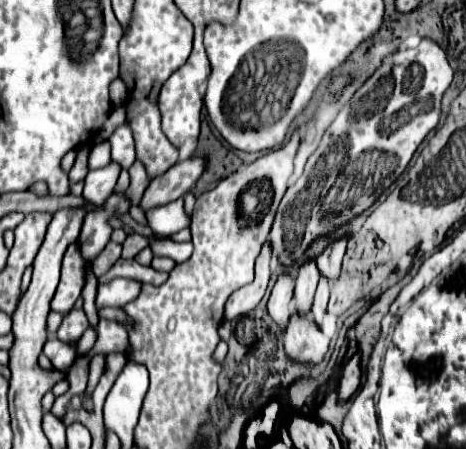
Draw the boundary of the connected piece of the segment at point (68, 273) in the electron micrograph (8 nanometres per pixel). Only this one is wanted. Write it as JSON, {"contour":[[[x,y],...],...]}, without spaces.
{"contour":[[[72,243],[66,249],[64,261],[62,261],[62,277],[50,305],[52,311],[64,313],[64,315],[70,313],[74,307],[74,301],[82,293],[82,287],[84,287],[84,261],[78,251],[78,245]]]}

